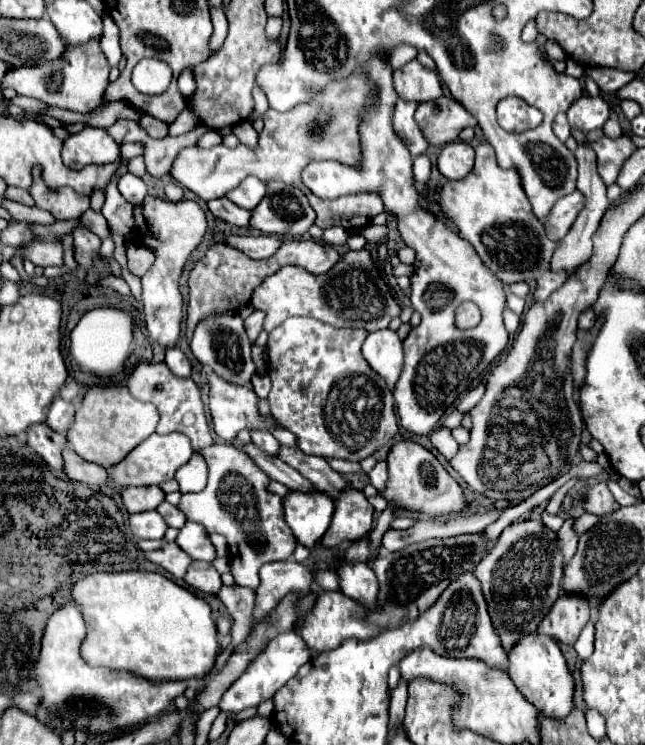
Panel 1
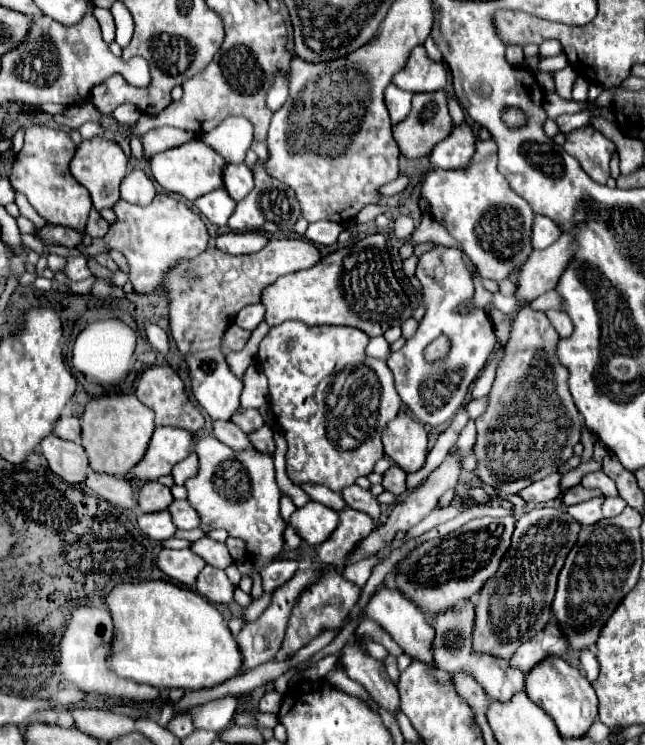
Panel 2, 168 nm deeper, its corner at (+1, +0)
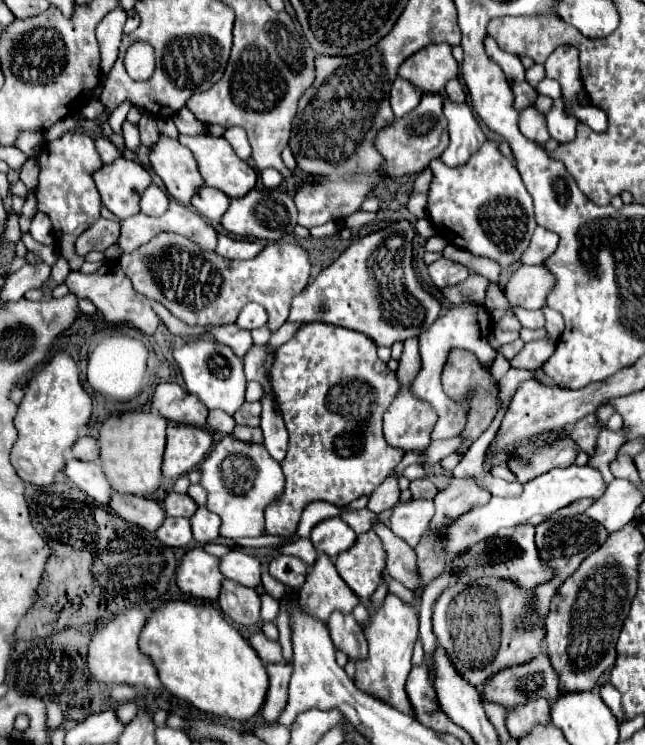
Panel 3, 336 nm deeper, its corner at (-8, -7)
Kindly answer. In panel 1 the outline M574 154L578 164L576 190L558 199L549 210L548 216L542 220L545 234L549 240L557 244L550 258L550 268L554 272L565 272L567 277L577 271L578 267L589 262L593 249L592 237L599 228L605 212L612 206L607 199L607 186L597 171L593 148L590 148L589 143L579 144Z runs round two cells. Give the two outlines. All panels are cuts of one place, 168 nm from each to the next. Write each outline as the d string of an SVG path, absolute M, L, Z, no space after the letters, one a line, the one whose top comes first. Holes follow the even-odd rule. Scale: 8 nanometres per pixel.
M589 143L579 144L574 151L575 160L578 164L578 178L576 180L576 190L581 192L584 198L583 208L577 215L573 226L567 235L556 242L557 248L550 258L550 268L554 272L565 272L566 276L571 276L578 267L585 265L592 257L593 242L592 237L600 226L605 212L610 209L611 203L607 199L607 186L602 181L596 166L596 156Z
M577 190L555 202L555 205L549 210L548 216L542 220L545 234L549 240L558 242L567 235L583 208L583 204L583 195Z

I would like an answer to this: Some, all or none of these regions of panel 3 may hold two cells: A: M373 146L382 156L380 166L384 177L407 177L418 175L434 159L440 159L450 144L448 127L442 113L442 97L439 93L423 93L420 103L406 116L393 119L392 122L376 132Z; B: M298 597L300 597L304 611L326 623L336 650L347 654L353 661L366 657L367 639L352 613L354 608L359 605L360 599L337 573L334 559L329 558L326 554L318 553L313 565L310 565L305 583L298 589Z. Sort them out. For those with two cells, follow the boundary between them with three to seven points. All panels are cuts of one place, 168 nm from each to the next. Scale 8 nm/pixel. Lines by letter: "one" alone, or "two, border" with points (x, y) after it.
A: one
B: two, border (351, 613), (335, 610), (328, 616), (327, 623)

